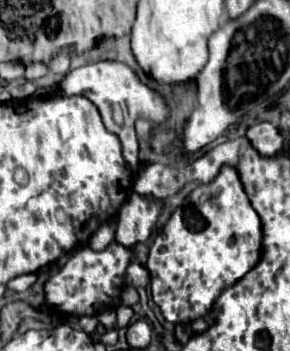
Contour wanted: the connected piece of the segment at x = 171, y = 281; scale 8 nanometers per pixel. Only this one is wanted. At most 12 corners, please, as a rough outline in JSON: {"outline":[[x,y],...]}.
{"outline":[[225,165],[151,245],[173,325],[259,263],[263,223]]}

